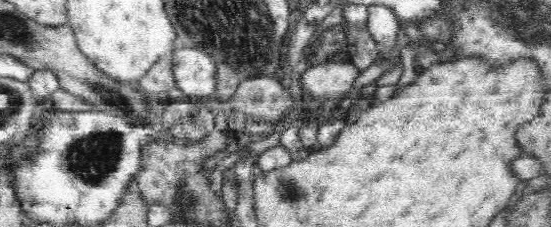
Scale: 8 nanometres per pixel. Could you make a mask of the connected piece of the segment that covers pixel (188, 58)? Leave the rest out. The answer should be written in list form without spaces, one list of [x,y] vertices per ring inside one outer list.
[[[177,45],[171,53],[171,69],[176,87],[188,98],[215,95],[215,67],[211,56],[199,49]]]

